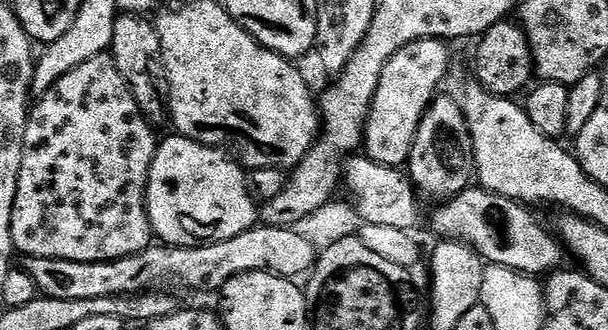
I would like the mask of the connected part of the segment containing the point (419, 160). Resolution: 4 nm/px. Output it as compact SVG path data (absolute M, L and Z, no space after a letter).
M440 93L423 113L411 145L411 154L407 157L405 170L411 184L424 199L456 198L461 191L472 185L474 164L475 153L471 151L471 133L463 115L460 99Z

